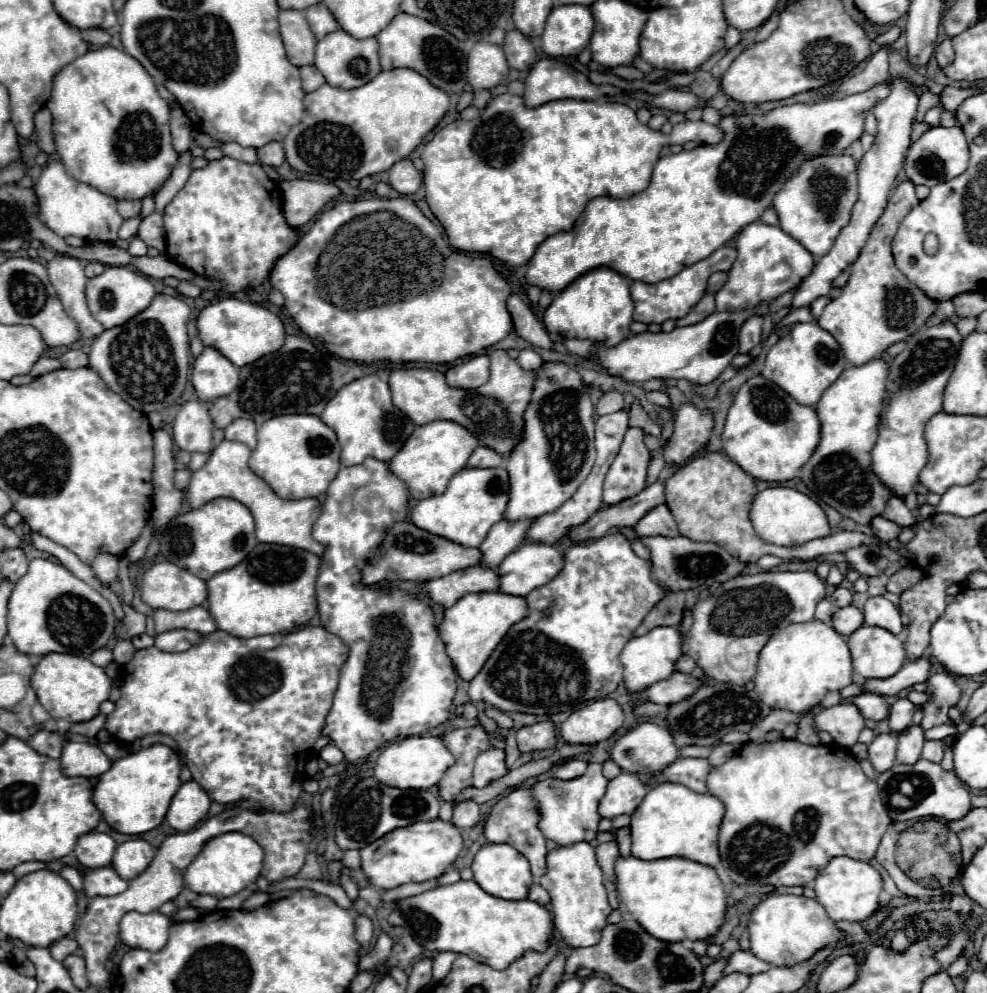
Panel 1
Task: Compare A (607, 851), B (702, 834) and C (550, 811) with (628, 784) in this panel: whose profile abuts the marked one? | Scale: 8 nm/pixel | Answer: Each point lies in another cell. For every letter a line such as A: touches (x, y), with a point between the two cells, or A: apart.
A: apart
B: touches (641, 800)
C: touches (600, 799)

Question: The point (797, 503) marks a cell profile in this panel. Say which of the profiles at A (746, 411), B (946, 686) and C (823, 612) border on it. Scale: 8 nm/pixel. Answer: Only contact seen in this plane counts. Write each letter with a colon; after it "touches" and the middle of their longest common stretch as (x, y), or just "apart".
A: touches (774, 483)
B: apart
C: apart

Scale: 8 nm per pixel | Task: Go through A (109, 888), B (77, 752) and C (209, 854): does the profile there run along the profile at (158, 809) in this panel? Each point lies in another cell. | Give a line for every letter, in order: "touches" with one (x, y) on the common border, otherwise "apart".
A: apart
B: touches (106, 771)
C: apart

